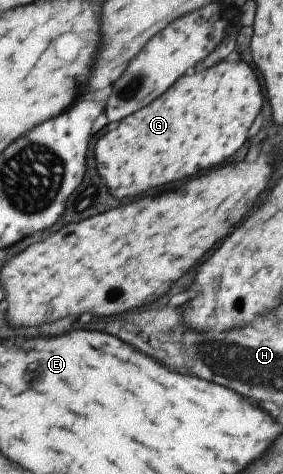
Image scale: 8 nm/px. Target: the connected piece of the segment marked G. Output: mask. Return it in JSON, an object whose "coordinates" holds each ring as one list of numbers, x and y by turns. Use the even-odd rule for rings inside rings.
{"coordinates":[[220,61,199,73,183,75,159,99,155,99,145,109,125,117,117,129,105,133,97,141,94,145,97,171,105,179,111,195,119,199,137,197,141,193,147,193,149,189,193,177,199,171,225,163,229,157,237,153,237,149,245,145,249,137,249,127,253,125,253,119,257,119,261,105,263,105,263,95,259,79,255,71,243,61,233,61,233,63]]}

